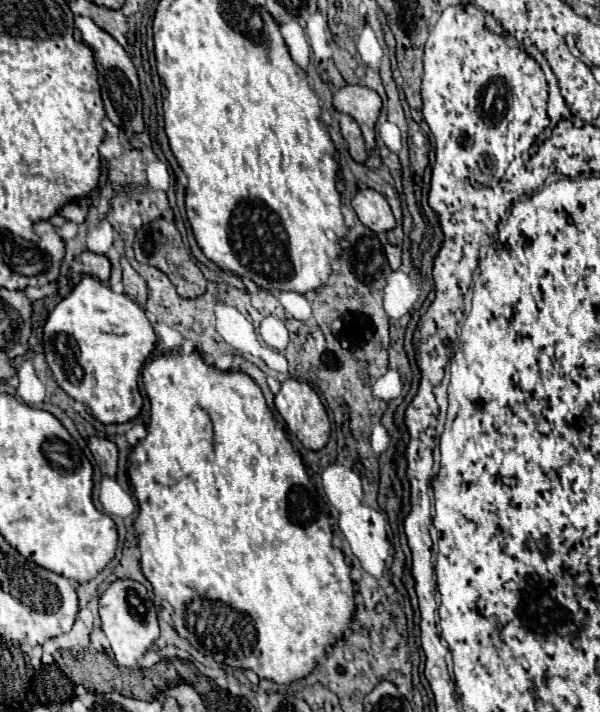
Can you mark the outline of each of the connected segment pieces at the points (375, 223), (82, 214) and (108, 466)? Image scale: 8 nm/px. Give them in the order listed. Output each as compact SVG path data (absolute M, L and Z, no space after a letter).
M361 186L357 196L353 198L351 206L357 212L359 220L373 232L389 232L395 228L395 218L393 218L391 206L385 200L385 196L379 194L377 190Z
M67 204L59 214L61 214L61 216L65 216L67 220L75 222L75 224L83 224L83 222L87 220L87 210L85 210L85 208L81 208L79 204Z
M89 438L89 450L91 454L95 456L103 476L113 476L115 480L115 474L117 474L117 446L111 442L111 440L105 440L105 438Z

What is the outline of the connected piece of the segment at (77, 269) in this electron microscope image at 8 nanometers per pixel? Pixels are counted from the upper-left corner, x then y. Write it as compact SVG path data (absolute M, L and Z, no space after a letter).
M81 252L79 256L75 256L72 272L75 274L83 274L83 276L95 276L99 280L109 280L111 276L111 264L105 256L101 254L93 254L93 252Z

